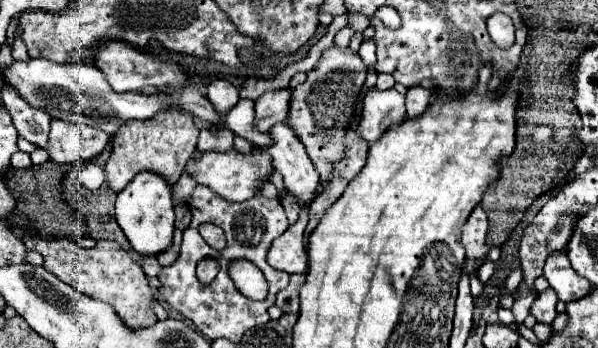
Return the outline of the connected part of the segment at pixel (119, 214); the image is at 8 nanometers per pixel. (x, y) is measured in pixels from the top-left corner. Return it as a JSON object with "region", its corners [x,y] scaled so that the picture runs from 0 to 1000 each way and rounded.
{"region":[[[234,497],[194,572],[194,635],[204,652],[221,716],[244,739],[261,739],[288,704],[291,675],[291,589],[288,543],[268,509],[254,497]]]}

